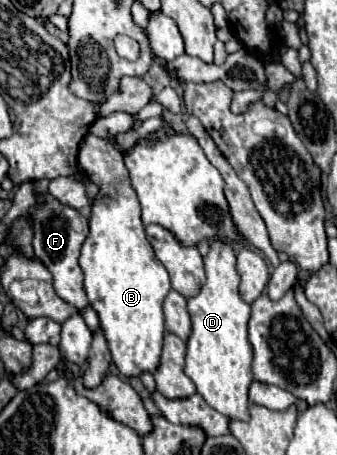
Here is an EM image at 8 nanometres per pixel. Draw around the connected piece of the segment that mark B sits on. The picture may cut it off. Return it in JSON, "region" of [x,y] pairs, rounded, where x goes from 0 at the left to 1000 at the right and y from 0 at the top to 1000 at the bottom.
{"region":[[[261,295],[231,334],[231,365],[261,396],[297,404],[297,426],[273,440],[267,514],[237,558],[261,668],[297,699],[297,716],[350,818],[380,831],[457,818],[475,796],[493,730],[481,664],[504,642],[499,598],[481,576],[463,571],[457,549],[433,527],[415,484],[415,448],[398,418],[350,422],[332,413],[332,400],[350,387],[380,391],[362,338],[332,321],[332,312]]]}

